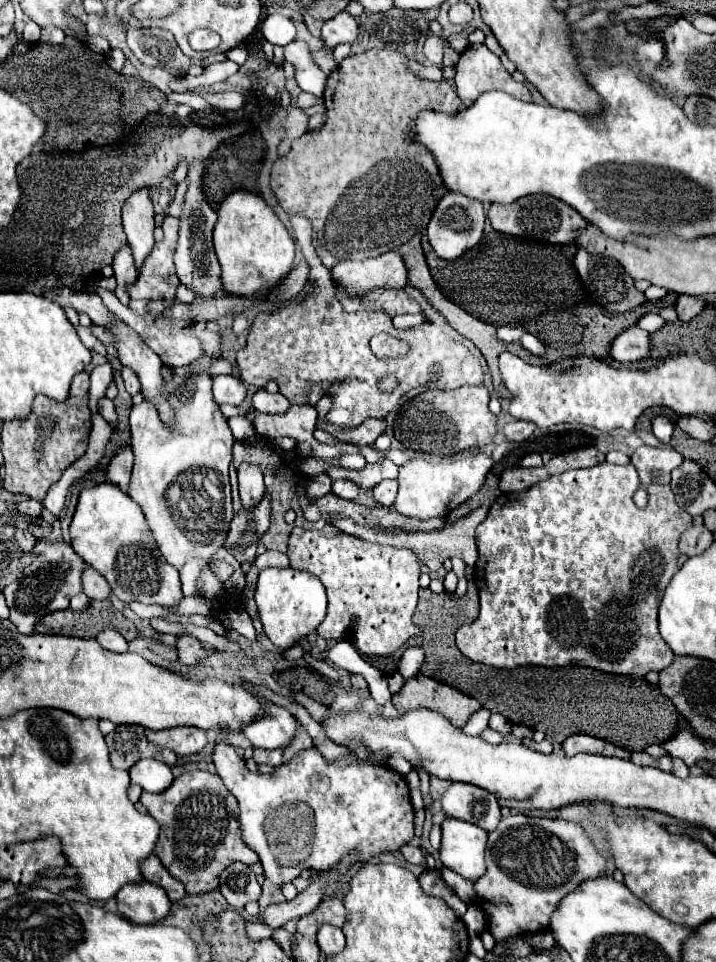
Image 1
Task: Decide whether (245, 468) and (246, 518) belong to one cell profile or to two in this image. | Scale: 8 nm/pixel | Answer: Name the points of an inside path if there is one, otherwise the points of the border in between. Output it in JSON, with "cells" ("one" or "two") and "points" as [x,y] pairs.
{"cells":"two","points":[[243,508],[255,507],[262,500],[262,497],[264,496],[264,493],[266,491]]}

